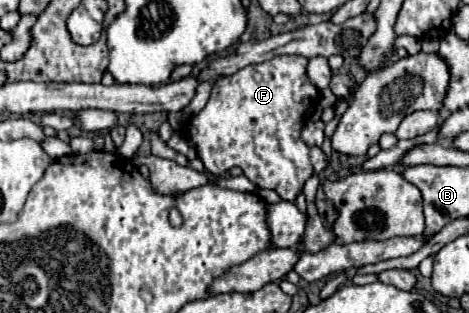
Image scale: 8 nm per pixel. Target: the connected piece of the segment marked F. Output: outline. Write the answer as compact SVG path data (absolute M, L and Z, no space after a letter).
M283 54L261 64L245 66L233 76L221 78L213 84L207 106L199 114L195 114L187 126L187 134L193 140L197 156L203 160L207 172L219 176L229 168L239 166L255 186L273 188L283 200L295 202L297 194L303 190L305 180L313 174L309 146L301 140L301 128L313 102L319 102L319 90L307 76L307 62L309 60L305 56Z

